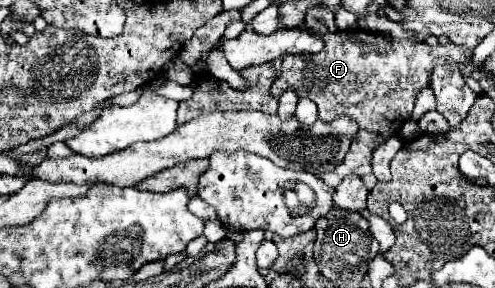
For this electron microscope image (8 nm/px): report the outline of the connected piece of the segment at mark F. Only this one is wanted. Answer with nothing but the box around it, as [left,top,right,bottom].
[271,23,471,187]

